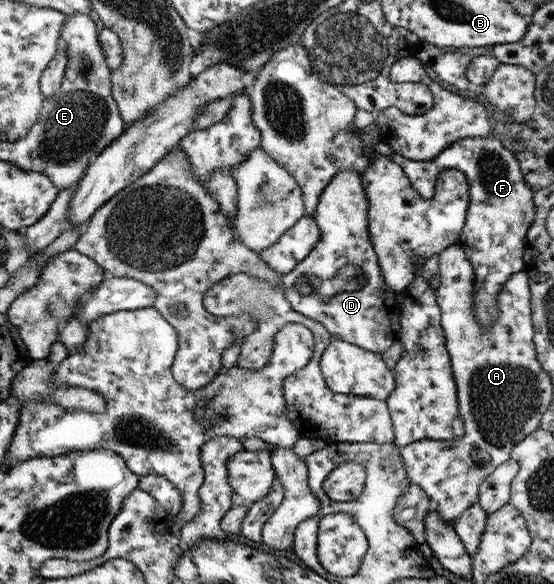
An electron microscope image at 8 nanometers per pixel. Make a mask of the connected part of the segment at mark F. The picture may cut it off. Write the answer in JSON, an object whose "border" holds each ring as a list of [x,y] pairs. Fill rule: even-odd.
{"border":[[[493,135],[453,142],[432,160],[413,161],[395,153],[391,159],[404,169],[422,198],[431,199],[434,196],[436,184],[440,182],[445,169],[458,169],[466,175],[469,205],[467,220],[457,245],[464,249],[477,275],[477,289],[473,293],[477,324],[483,328],[491,326],[499,316],[497,296],[509,278],[525,268],[523,251],[528,229],[535,219],[535,190],[526,181],[518,159]]]}

